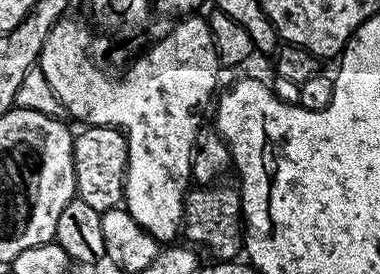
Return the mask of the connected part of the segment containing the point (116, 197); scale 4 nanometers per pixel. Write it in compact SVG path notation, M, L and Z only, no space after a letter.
M85 125L81 134L77 133L72 140L74 152L74 176L76 177L76 197L86 200L90 208L99 214L106 213L110 208L121 205L124 201L124 181L128 168L128 135L114 126Z

